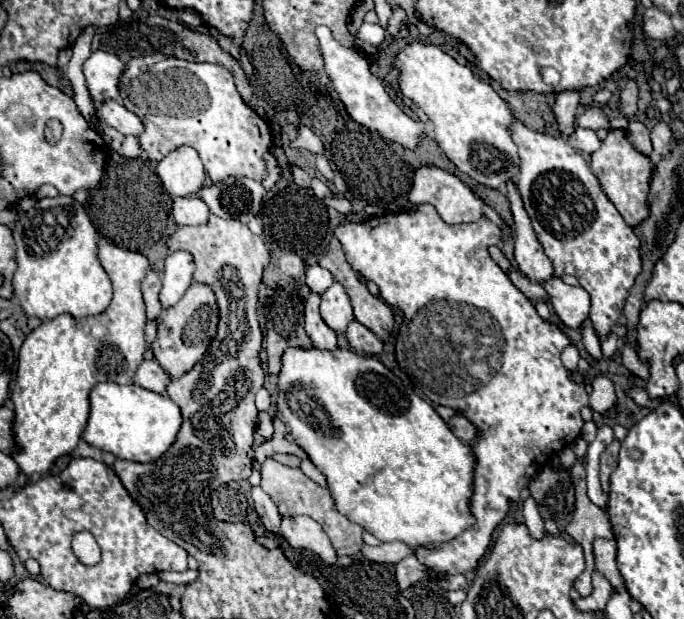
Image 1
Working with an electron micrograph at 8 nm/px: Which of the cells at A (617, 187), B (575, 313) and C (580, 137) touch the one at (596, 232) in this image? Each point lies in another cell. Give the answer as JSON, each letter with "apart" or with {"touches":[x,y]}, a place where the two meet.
{"A":{"touches":[607,196]},"B":{"touches":[589,298]},"C":{"touches":[576,149]}}

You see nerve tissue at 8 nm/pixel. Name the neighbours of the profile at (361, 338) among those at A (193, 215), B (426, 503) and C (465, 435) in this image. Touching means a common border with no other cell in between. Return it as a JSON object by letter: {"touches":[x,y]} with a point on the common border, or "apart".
{"A":"apart","B":{"touches":[362,353]},"C":"apart"}

